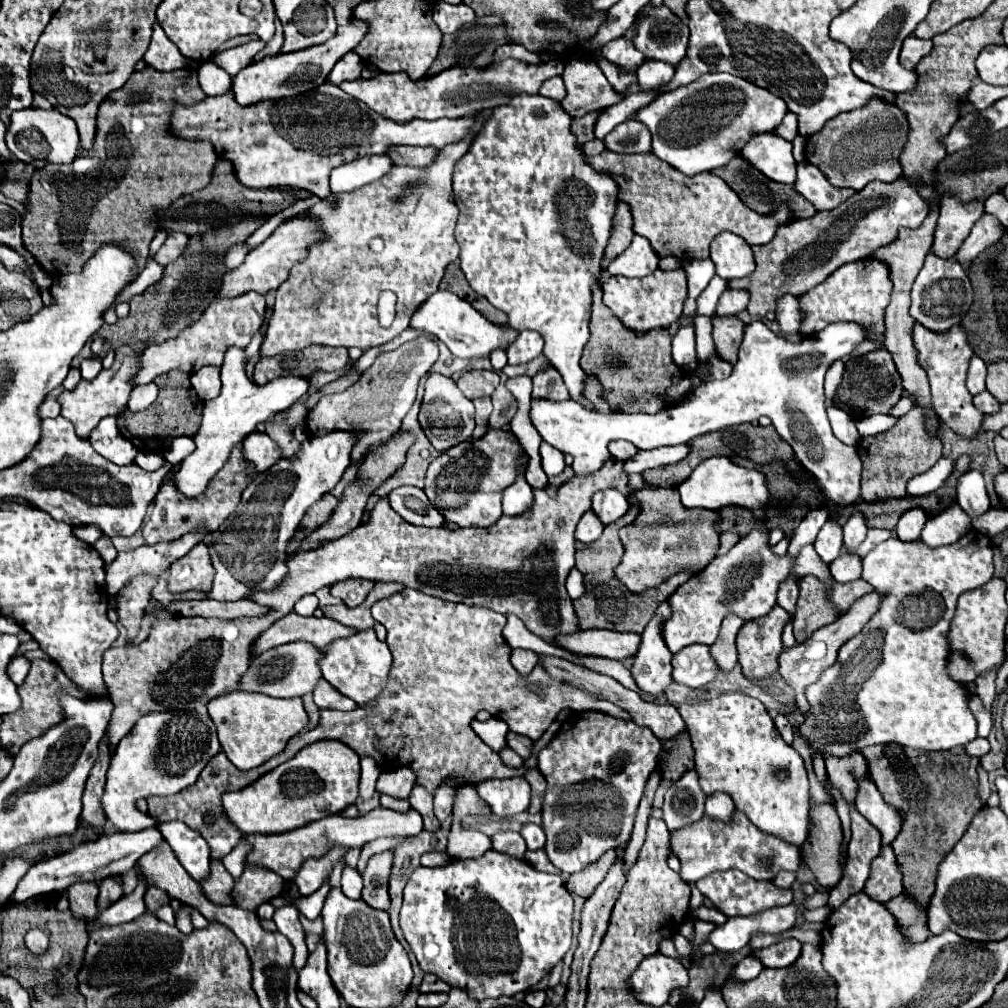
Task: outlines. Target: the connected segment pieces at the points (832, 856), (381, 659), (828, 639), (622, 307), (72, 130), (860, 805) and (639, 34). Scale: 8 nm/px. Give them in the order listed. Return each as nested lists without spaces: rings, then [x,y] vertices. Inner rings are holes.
[[[819,805],[811,815],[809,839],[801,845],[805,863],[815,873],[817,883],[833,889],[841,879],[843,829],[833,805]]]
[[[373,629],[359,631],[353,637],[347,639],[337,639],[325,649],[325,657],[319,661],[319,667],[323,671],[323,677],[337,687],[339,693],[347,695],[353,699],[357,705],[365,705],[369,701],[375,701],[379,693],[383,691],[387,679],[389,679],[389,669],[391,669],[391,653],[387,643],[379,641],[375,637]]]
[[[873,589],[871,593],[867,593],[867,595],[863,595],[861,599],[857,599],[857,601],[849,607],[849,611],[845,611],[835,623],[829,623],[827,627],[821,627],[821,629],[815,631],[805,643],[799,643],[799,645],[795,645],[795,647],[791,647],[791,649],[785,649],[785,651],[781,653],[781,657],[779,657],[779,673],[781,673],[781,677],[795,689],[797,707],[799,707],[799,711],[801,711],[805,717],[807,717],[807,711],[809,711],[807,699],[805,699],[805,689],[807,689],[807,685],[815,683],[815,681],[819,679],[819,675],[821,675],[829,665],[833,665],[833,663],[837,661],[837,651],[839,651],[839,647],[841,647],[845,641],[849,641],[851,637],[855,637],[855,635],[865,627],[865,623],[877,613],[879,603],[881,603],[881,595],[879,595],[879,591]]]
[[[683,269],[653,271],[641,279],[629,277],[603,277],[603,303],[617,315],[617,319],[635,333],[647,333],[653,327],[669,327],[683,311],[687,297],[687,279]]]
[[[29,107],[27,111],[15,111],[15,115],[11,115],[9,127],[7,127],[7,147],[13,155],[17,155],[19,161],[31,163],[33,167],[43,167],[45,161],[49,161],[49,163],[71,163],[75,159],[77,149],[79,149],[79,133],[77,133],[75,121],[69,119],[67,115],[63,115],[55,109],[43,111],[39,107]]]
[[[859,781],[855,807],[881,833],[881,847],[889,845],[899,835],[903,817],[883,801],[879,789],[871,781]]]
[[[647,3],[637,17],[641,19],[637,19],[633,37],[635,47],[645,53],[647,59],[663,59],[667,63],[679,65],[687,55],[687,25],[665,5],[653,7]]]

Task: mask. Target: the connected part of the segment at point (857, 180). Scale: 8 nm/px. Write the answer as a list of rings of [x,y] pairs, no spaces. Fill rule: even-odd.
[[[873,99],[861,109],[837,115],[827,121],[821,131],[807,137],[805,159],[819,167],[831,185],[861,191],[871,181],[891,183],[901,177],[901,165],[897,159],[907,141],[907,133],[909,125],[903,111],[883,99]]]

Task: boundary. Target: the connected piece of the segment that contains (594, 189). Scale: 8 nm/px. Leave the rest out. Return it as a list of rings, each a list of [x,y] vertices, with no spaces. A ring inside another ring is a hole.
[[[515,95],[507,105],[495,107],[469,151],[455,163],[453,199],[461,211],[455,237],[461,247],[461,271],[473,291],[505,311],[515,331],[537,331],[545,341],[543,353],[561,373],[569,395],[593,409],[583,395],[585,373],[579,359],[589,339],[591,285],[603,273],[599,263],[611,235],[617,183],[611,175],[597,173],[585,163],[585,153],[575,145],[569,125],[571,117],[561,111],[561,105],[541,95]]]

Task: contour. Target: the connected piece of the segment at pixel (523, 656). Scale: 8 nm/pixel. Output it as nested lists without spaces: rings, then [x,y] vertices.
[[[513,649],[511,653],[511,665],[517,669],[519,675],[529,675],[537,665],[537,661],[539,661],[539,655],[527,649]]]

